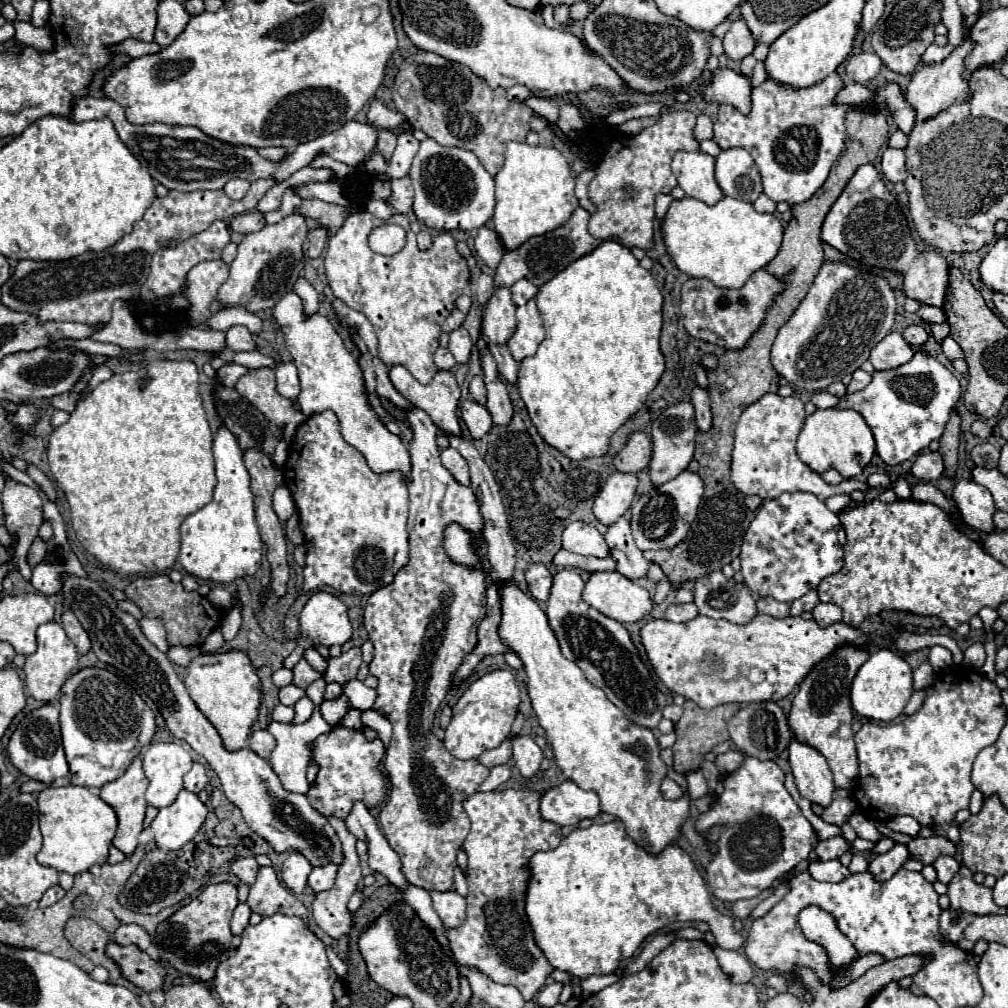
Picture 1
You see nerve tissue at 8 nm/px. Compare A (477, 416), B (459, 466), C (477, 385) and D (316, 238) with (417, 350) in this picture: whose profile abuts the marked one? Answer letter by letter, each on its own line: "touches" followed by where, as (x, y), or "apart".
A: apart
B: apart
C: apart
D: touches (324, 246)

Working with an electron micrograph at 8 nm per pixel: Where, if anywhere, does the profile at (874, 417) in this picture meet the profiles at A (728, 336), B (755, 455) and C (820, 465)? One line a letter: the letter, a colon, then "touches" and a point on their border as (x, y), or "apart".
A: apart
B: apart
C: touches (864, 420)

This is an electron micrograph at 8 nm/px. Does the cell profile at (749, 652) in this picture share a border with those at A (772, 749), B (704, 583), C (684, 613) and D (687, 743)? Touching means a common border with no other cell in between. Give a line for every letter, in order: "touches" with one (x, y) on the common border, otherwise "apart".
A: touches (759, 701)
B: touches (728, 620)
C: touches (680, 621)
D: touches (714, 707)

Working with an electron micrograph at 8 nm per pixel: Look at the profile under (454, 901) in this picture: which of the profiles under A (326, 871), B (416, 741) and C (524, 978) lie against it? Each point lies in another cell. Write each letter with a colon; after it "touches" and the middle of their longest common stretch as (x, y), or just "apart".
A: apart
B: touches (441, 890)
C: touches (464, 917)

